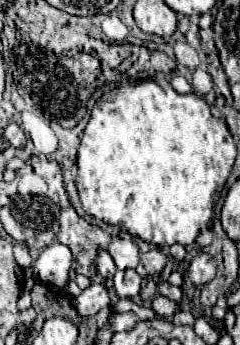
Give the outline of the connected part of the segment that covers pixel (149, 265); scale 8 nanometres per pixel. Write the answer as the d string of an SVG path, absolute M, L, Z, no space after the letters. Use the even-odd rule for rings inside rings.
M149 250L149 252L141 254L141 262L139 262L139 266L135 270L141 276L153 276L153 274L157 274L157 272L161 272L165 268L167 260L169 260L169 256L165 252Z

